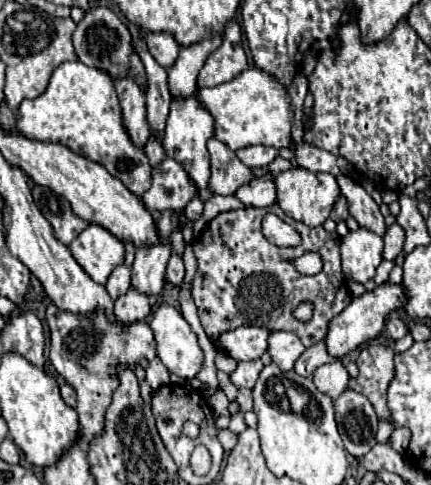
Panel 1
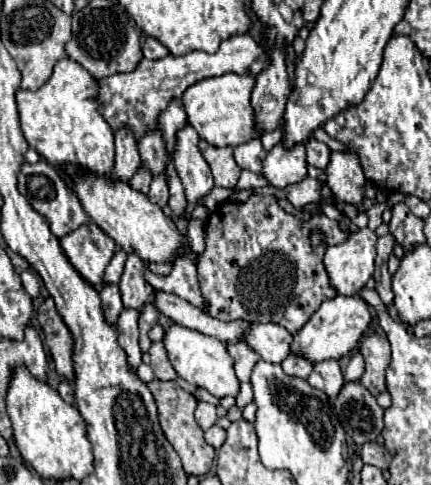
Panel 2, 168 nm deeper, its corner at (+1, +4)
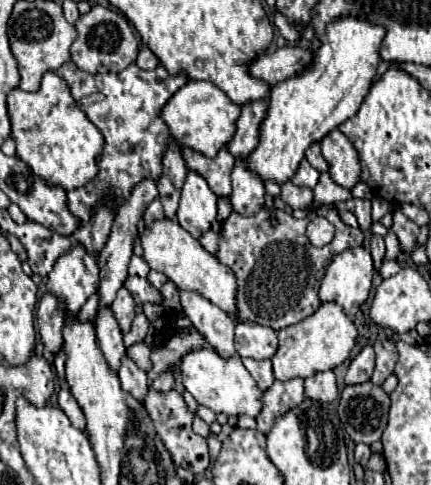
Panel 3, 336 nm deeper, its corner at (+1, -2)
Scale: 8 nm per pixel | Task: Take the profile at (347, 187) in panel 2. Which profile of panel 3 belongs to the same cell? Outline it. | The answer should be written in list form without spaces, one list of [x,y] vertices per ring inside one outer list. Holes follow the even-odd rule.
[[[339,129],[325,135],[325,139],[321,141],[321,151],[325,161],[329,163],[329,175],[337,185],[349,191],[361,181],[359,155],[353,143],[349,143],[349,139],[345,139]]]

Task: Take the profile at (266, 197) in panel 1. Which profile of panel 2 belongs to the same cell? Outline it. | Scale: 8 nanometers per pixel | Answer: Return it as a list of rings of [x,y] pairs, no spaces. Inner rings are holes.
[[[277,143],[263,161],[263,175],[277,189],[283,189],[291,183],[303,181],[307,177],[307,161],[305,161],[305,145],[295,145],[293,149],[283,149]]]

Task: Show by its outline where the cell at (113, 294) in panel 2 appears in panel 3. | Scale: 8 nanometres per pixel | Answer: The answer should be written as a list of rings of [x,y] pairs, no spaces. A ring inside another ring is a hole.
[[[101,307],[97,311],[95,327],[97,327],[99,347],[109,363],[109,367],[117,369],[121,357],[125,355],[125,345],[123,345],[123,333],[119,329],[119,323],[117,323],[111,307]]]

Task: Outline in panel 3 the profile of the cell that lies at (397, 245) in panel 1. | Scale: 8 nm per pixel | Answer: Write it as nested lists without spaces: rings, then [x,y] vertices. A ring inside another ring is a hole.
[[[371,235],[369,249],[371,249],[371,255],[373,255],[373,265],[375,265],[377,273],[379,273],[381,263],[383,263],[383,257],[385,257],[385,243],[383,243],[383,237],[379,237],[379,235]]]

